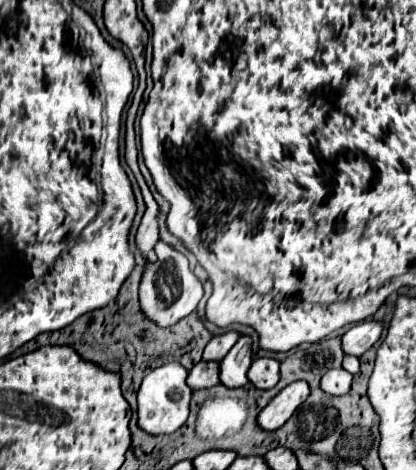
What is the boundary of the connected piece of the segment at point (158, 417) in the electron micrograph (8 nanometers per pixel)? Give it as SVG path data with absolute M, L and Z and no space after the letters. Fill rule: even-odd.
M167 363L163 367L157 367L143 379L137 391L137 405L139 405L137 425L141 431L149 435L175 433L187 421L191 389L187 387L185 379L187 379L187 371L179 363Z

